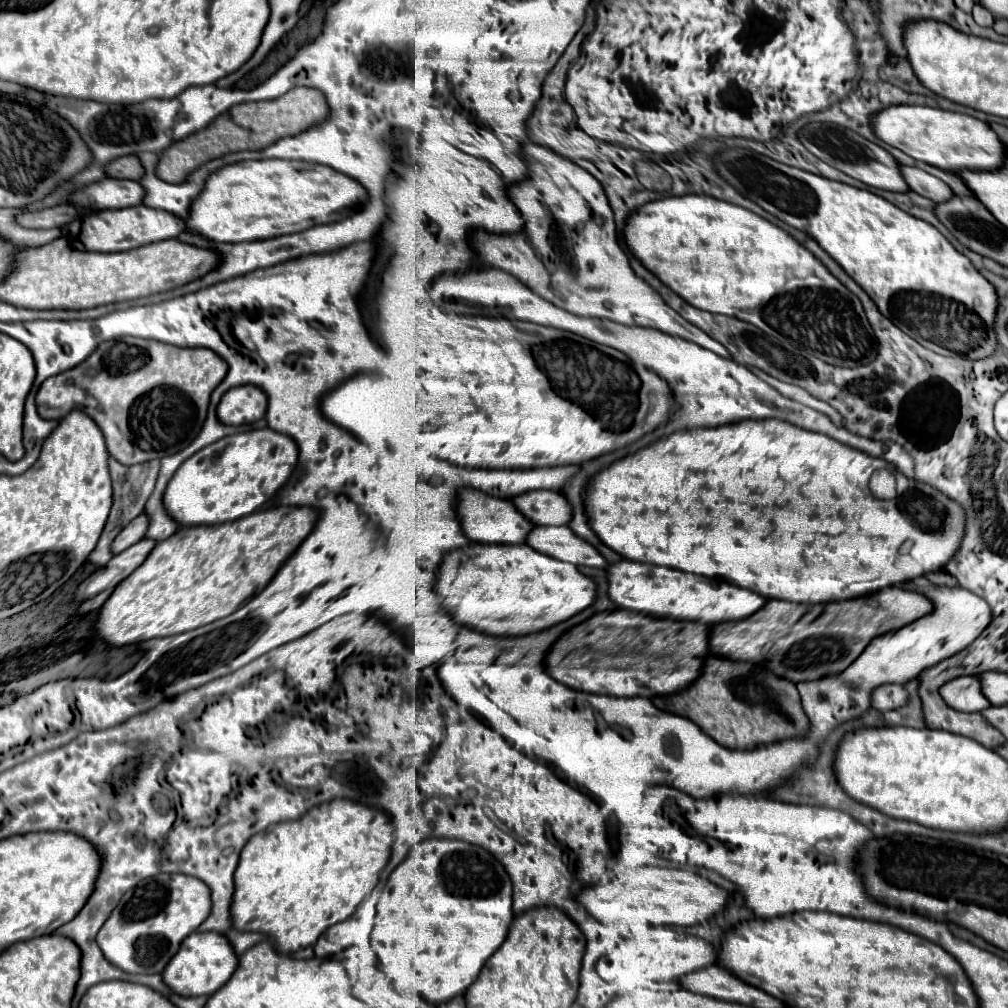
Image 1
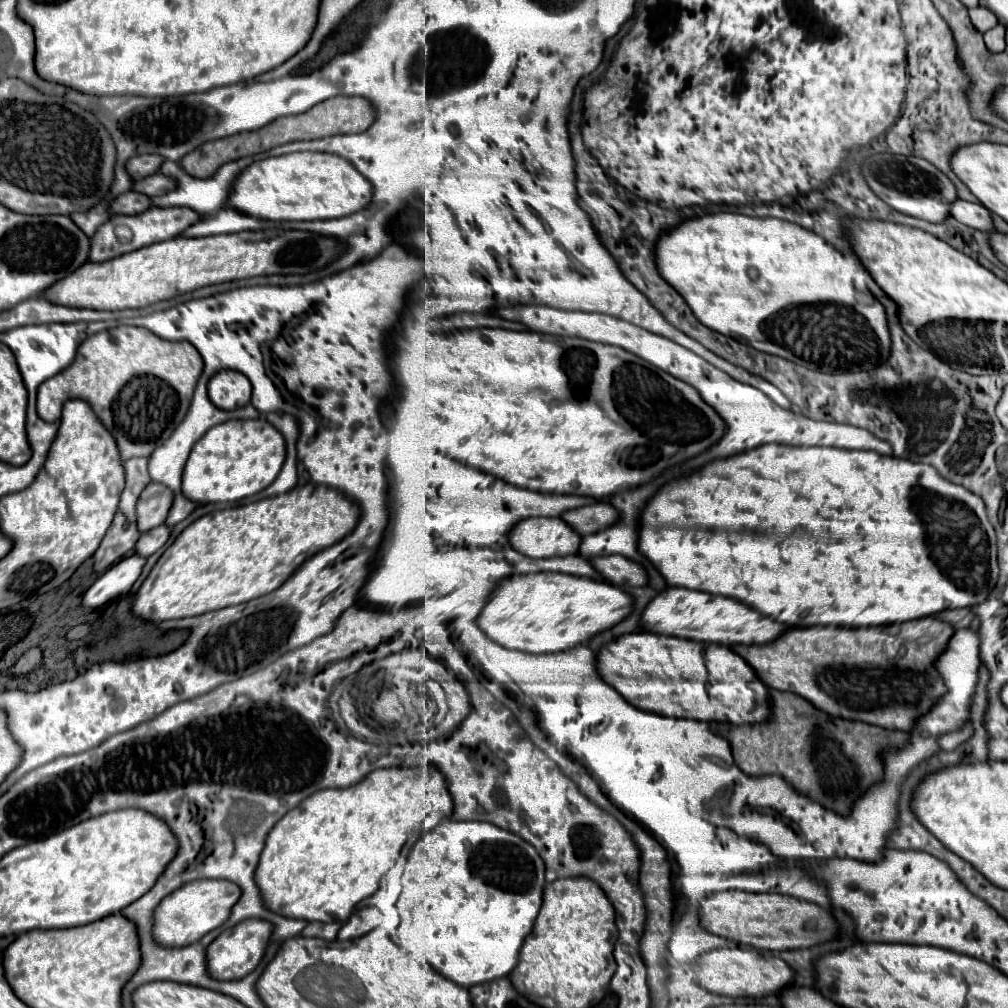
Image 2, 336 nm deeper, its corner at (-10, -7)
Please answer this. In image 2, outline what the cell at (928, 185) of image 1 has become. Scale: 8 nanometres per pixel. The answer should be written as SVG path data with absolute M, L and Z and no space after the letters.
M957 200L951 208L951 216L955 220L959 220L961 224L969 226L969 228L975 228L975 230L981 230L981 232L993 232L991 212L981 204Z

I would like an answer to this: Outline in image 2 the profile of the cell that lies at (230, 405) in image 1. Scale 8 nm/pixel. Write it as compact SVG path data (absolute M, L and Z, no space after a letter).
M219 370L211 376L207 384L209 400L223 410L233 410L249 404L251 400L251 384L247 376L235 370Z

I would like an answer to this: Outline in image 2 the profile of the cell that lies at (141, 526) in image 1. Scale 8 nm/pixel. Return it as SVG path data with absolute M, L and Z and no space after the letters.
M147 484L137 502L137 526L141 532L165 522L173 504L173 492L161 484Z

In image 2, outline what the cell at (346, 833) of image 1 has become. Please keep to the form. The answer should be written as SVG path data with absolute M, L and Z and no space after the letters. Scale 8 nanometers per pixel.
M419 766L419 768L381 768L381 770L373 770L371 774L367 774L359 784L353 784L353 786L347 786L347 788L329 788L329 790L319 790L315 794L311 794L309 798L305 798L297 808L289 810L277 824L275 828L269 832L267 836L267 842L265 842L265 848L261 852L261 860L259 860L259 866L257 866L257 874L255 874L255 880L257 880L257 886L261 888L263 892L263 900L265 900L265 906L277 914L283 914L287 918L301 918L301 920L307 920L307 922L313 922L313 920L319 920L319 922L347 922L355 904L361 902L363 898L371 896L377 888L379 888L379 878L389 870L389 866L393 864L397 852L403 848L403 844L407 842L407 834L415 828L423 828L423 824L433 824L433 828L443 820L443 818L449 818L453 814L453 798L447 790L447 784L445 784L445 776L443 772L439 772L435 766L431 766L431 772L427 766Z

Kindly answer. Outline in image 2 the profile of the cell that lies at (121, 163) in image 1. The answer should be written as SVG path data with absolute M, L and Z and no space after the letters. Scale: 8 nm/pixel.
M143 154L143 156L133 156L127 162L127 172L133 180L143 180L155 172L159 172L163 164L163 158L159 154Z

